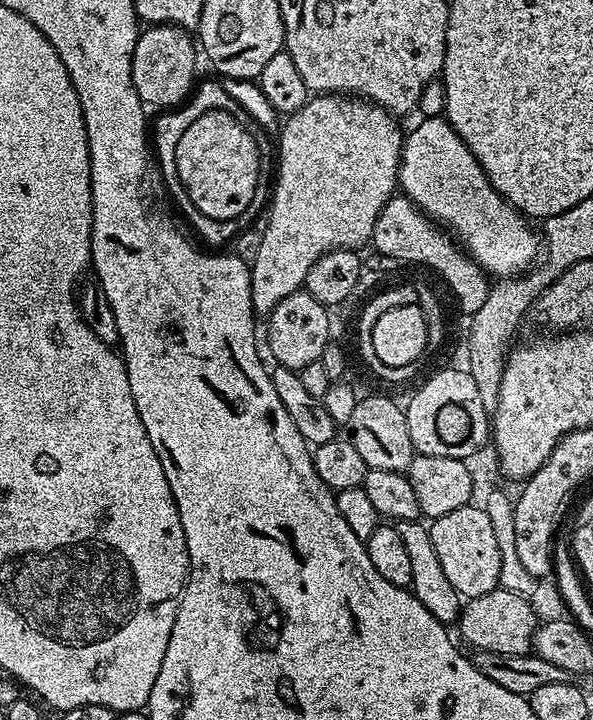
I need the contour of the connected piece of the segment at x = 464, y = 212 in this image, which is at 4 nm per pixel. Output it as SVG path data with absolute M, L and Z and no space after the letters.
M443 115L422 121L409 136L407 133L403 137L398 188L427 216L455 234L468 255L493 277L524 273L536 263L542 249L537 229L535 232L528 225L531 223L494 190L478 158L474 158Z

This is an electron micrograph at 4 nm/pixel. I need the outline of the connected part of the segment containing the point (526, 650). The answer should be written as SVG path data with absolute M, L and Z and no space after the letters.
M501 587L490 590L490 594L471 597L461 607L458 617L459 639L464 639L469 649L478 652L527 656L532 652L532 639L537 627L538 619L531 599Z

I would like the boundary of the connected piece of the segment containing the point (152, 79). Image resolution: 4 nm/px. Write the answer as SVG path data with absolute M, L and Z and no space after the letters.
M154 24L141 31L134 46L132 81L134 90L138 90L138 98L145 106L152 107L153 104L156 110L174 108L183 104L193 91L197 79L198 44L188 36L191 35L185 29L174 24Z

